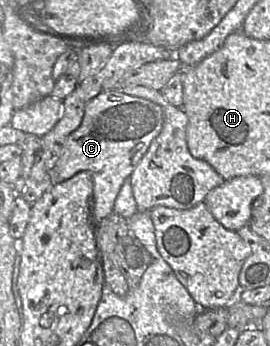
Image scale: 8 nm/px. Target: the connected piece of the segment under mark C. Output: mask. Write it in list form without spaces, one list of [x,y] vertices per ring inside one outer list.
[[[120,90],[101,93],[86,105],[80,126],[67,137],[62,154],[49,176],[53,184],[58,184],[81,171],[91,173],[96,232],[98,224],[113,213],[123,183],[161,133],[163,125],[164,113],[161,106]]]

